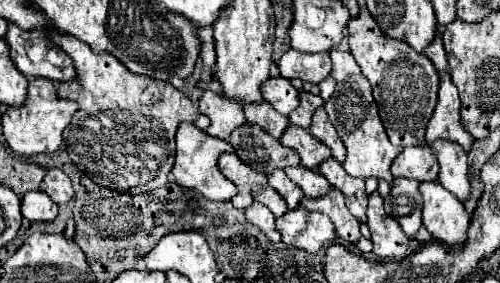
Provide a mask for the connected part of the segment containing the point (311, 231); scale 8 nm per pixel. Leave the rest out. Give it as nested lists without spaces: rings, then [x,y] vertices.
[[[295,208],[279,216],[275,224],[285,244],[307,252],[317,252],[335,240],[335,228],[321,212]]]

